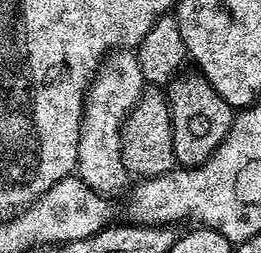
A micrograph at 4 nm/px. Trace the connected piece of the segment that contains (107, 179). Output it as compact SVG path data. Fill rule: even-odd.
M115 50L102 61L86 91L76 175L89 188L101 192L107 198L114 198L117 192L125 193L131 183L132 177L126 171L122 157L122 128L146 87L137 55L130 50Z

